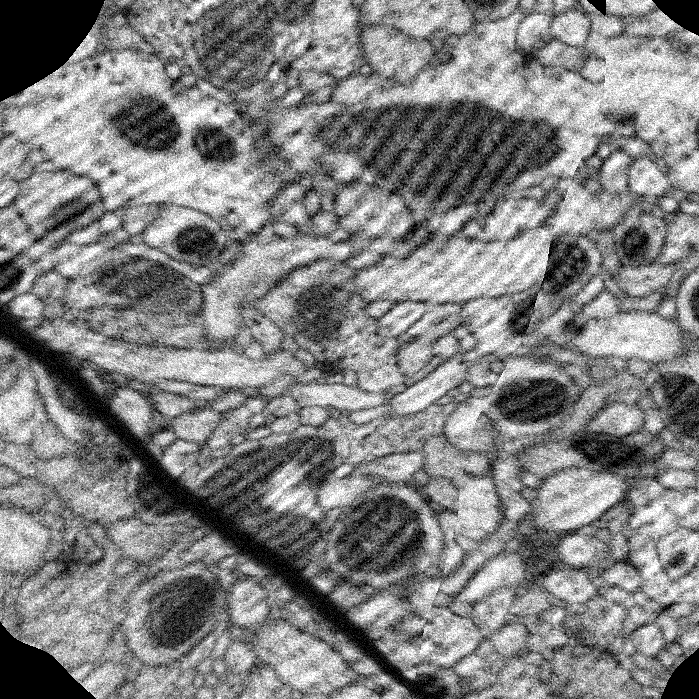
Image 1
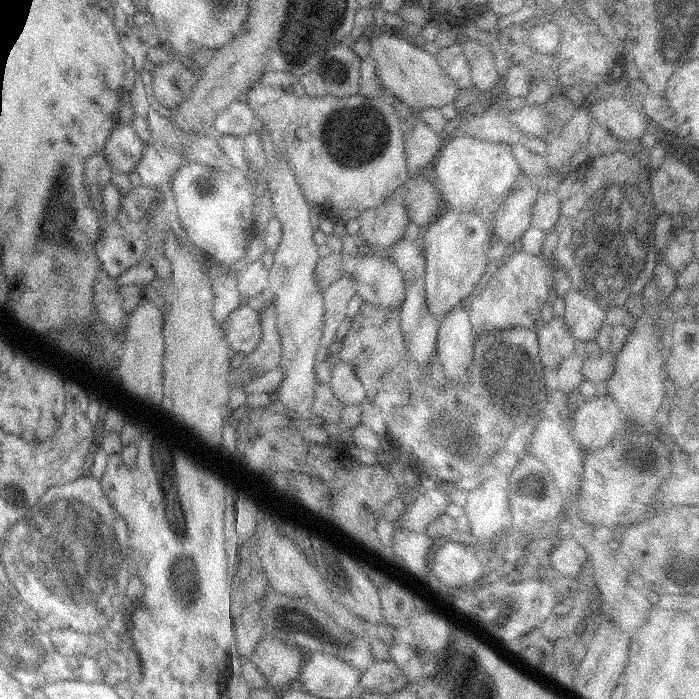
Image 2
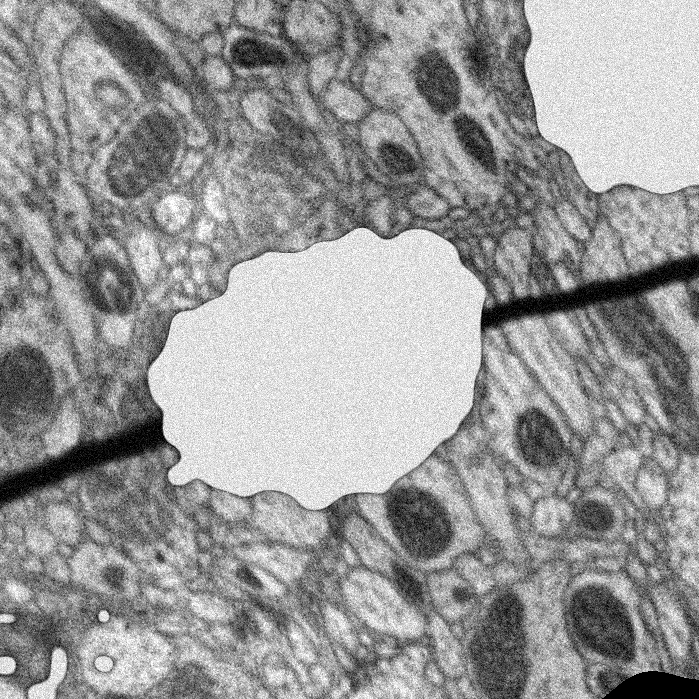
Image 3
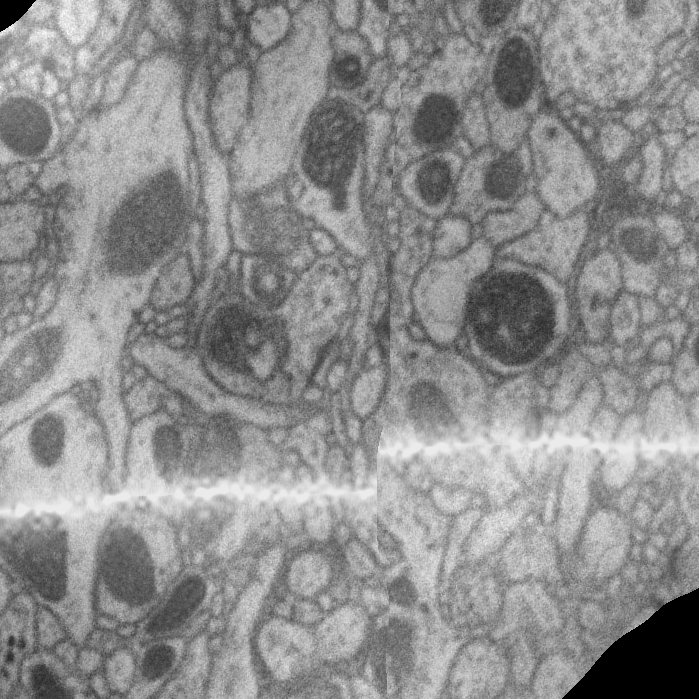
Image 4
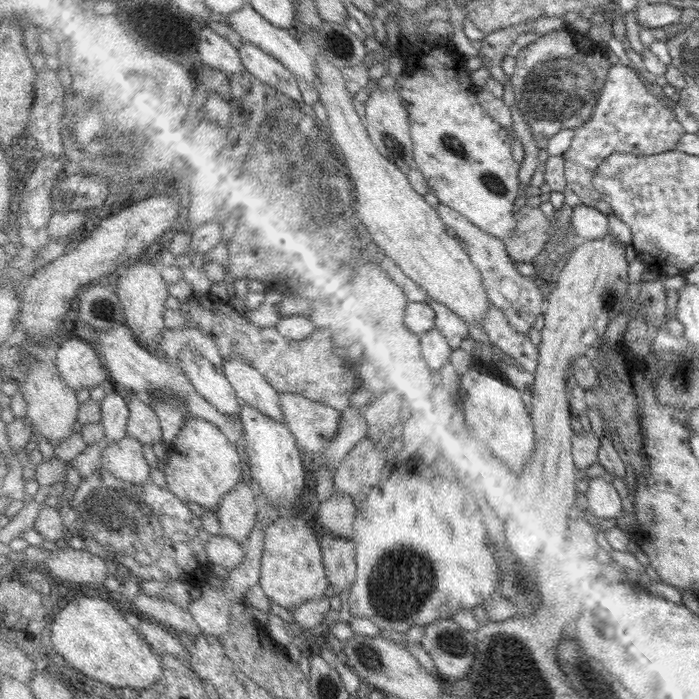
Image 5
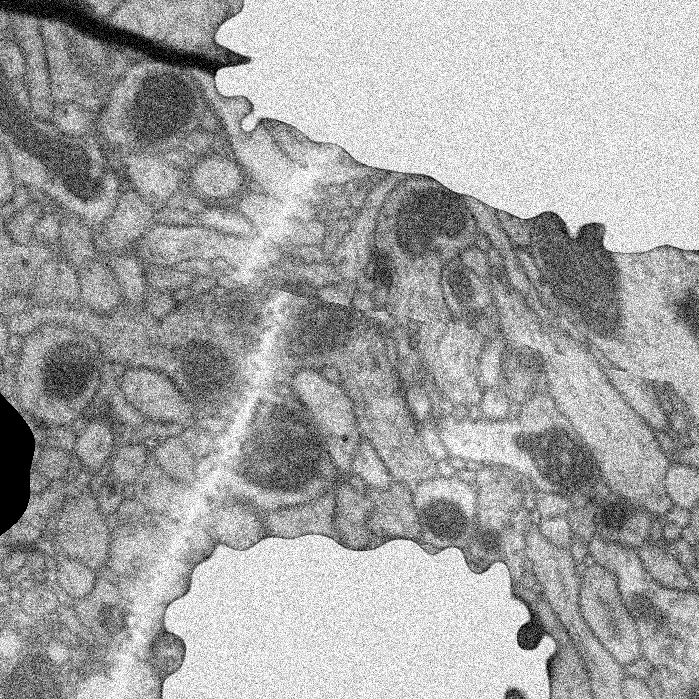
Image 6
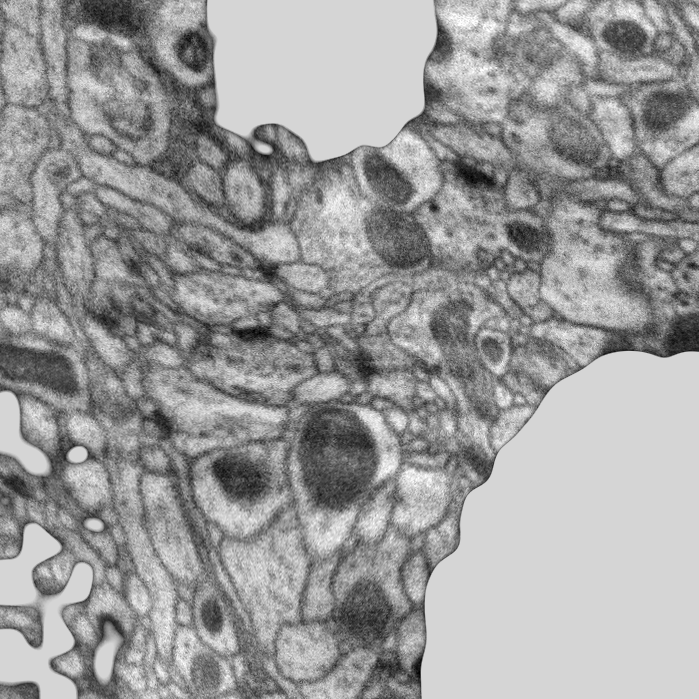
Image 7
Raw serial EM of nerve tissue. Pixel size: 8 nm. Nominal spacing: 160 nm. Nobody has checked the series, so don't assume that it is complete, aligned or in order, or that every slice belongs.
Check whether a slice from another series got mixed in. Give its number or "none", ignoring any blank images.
none

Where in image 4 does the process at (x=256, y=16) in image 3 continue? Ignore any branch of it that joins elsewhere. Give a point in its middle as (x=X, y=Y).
(x=119, y=665)

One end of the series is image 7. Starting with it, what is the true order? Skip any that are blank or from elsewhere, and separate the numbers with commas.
7, 4, 6, 1, 3, 2, 5

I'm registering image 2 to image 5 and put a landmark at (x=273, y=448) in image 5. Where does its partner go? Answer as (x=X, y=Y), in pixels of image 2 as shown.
(x=441, y=294)

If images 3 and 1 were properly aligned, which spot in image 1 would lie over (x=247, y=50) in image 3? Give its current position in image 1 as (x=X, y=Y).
(x=10, y=275)

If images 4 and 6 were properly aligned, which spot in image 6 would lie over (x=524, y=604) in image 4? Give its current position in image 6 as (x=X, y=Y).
(x=57, y=287)

